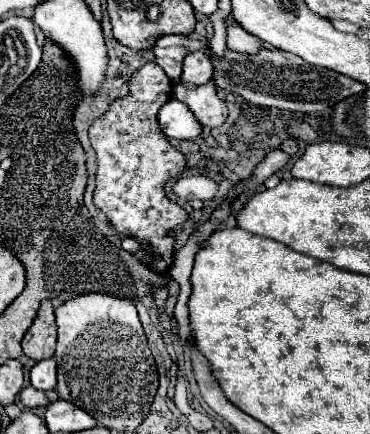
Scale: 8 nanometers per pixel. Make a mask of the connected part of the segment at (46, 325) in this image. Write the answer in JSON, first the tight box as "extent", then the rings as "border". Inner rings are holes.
{"extent":[21,299,57,361],"border":[[[43,299],[33,325],[27,329],[27,333],[21,341],[23,353],[33,361],[51,359],[55,353],[55,341],[57,341],[55,311],[53,311],[51,301]]]}

